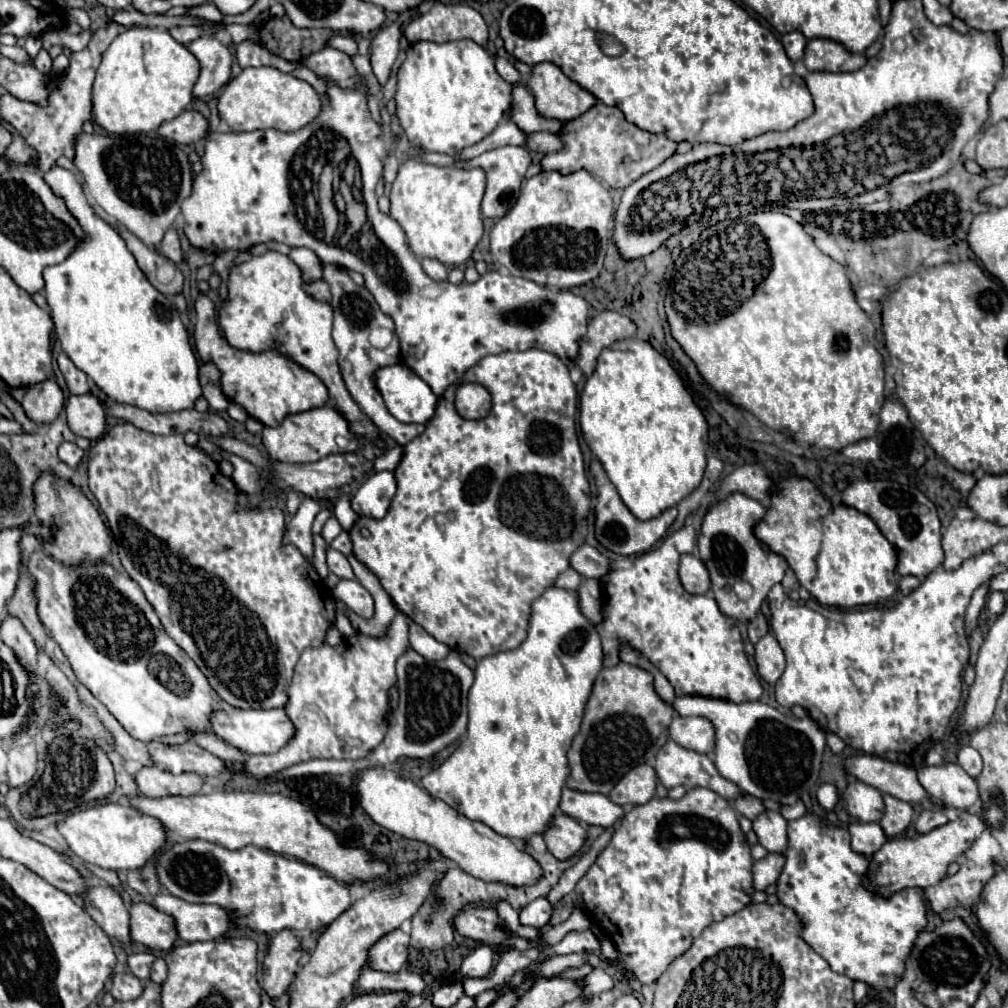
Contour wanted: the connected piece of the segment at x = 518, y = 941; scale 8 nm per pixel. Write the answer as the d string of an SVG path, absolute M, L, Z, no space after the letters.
M463 907L463 911L455 917L455 931L463 937L477 939L485 945L509 945L511 949L527 949L535 943L525 941L523 937L507 937L505 931L499 927L505 927L503 919L497 915L495 909L483 909L483 907Z

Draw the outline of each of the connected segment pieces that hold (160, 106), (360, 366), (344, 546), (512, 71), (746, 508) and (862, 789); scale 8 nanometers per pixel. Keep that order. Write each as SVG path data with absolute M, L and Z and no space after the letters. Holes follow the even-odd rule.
M131 27L117 35L109 49L103 53L97 77L93 83L93 115L95 121L111 135L123 133L149 133L157 129L163 121L171 121L181 115L193 99L193 85L199 77L197 57L179 41L171 37L169 31L151 27Z
M323 265L323 279L331 285L331 293L333 293L333 311L335 311L335 321L333 321L333 341L335 347L339 351L339 367L341 367L341 375L343 381L351 393L351 397L355 399L355 403L361 407L361 411L373 421L373 425L377 429L381 429L383 433L387 433L389 437L393 437L399 445L409 443L411 439L415 439L417 435L423 433L425 425L415 425L415 423L401 423L397 421L385 407L379 389L375 387L375 371L381 367L389 367L399 363L399 341L393 335L393 341L385 347L385 349L375 349L369 343L369 331L375 327L387 327L389 331L395 331L393 321L379 309L377 301L373 299L373 295L361 287L355 285L353 279L347 275L345 269L337 267L337 265Z
M343 531L329 547L333 547L333 549L337 549L337 551L341 551L343 555L351 555L353 553L353 543L351 543L351 539L349 539L349 533L347 531Z
M495 57L495 65L497 65L497 71L501 73L501 77L505 77L505 81L509 81L513 85L513 81L521 81L517 69L507 61L507 59L501 59L501 57Z
M731 493L707 509L703 517L703 527L699 531L699 555L709 569L711 591L715 593L719 609L725 615L739 621L749 621L759 613L759 607L765 601L769 589L781 583L785 569L789 567L781 555L773 553L765 543L761 543L753 535L753 527L761 521L763 515L765 515L763 503L743 493ZM737 579L753 583L751 599L741 601L737 595L733 595L733 583Z
M851 779L847 787L847 809L859 821L879 821L885 809L883 795L871 785Z

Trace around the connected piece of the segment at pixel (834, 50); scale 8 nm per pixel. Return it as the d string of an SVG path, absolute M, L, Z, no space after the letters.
M811 39L805 47L805 65L809 71L857 71L867 63L863 53L849 53L831 39Z

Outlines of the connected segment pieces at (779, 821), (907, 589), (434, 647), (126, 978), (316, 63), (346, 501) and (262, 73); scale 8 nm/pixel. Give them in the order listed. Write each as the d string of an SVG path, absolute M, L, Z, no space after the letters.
M763 811L753 819L753 831L767 851L785 853L787 849L787 819L779 811Z
M905 575L905 577L899 577L899 587L901 587L901 595L909 595L913 589L917 589L921 585L923 579L919 577L913 577L913 575Z
M411 623L409 625L409 643L411 643L411 649L415 649L419 655L425 655L425 657L431 657L433 661L439 661L439 659L445 659L451 649L437 641L435 637L431 637L425 629L421 629L421 625L417 623Z
M115 973L113 975L111 995L117 1001L131 1001L131 999L137 999L141 993L143 993L143 985L135 975L131 975L131 973Z
M325 47L317 53L313 53L311 57L307 57L305 65L317 75L337 81L337 85L341 85L341 87L357 85L357 81L359 81L357 69L353 67L351 59L345 53L331 49L331 47Z
M351 493L341 495L341 499L335 503L333 515L335 515L337 521L343 525L343 529L349 529L349 527L355 523L357 513L351 509Z
M247 67L225 85L217 99L217 111L233 133L255 129L297 131L317 117L321 111L321 97L309 83L273 67Z

